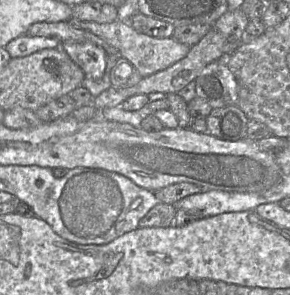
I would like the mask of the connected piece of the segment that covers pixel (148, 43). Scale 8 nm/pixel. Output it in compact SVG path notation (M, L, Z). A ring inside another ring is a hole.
M72 18L69 22L75 27L92 32L117 49L119 57L128 60L143 78L168 68L184 58L190 50L188 45L178 42L172 37L156 38L139 33L127 21L116 20L111 23L97 23Z

